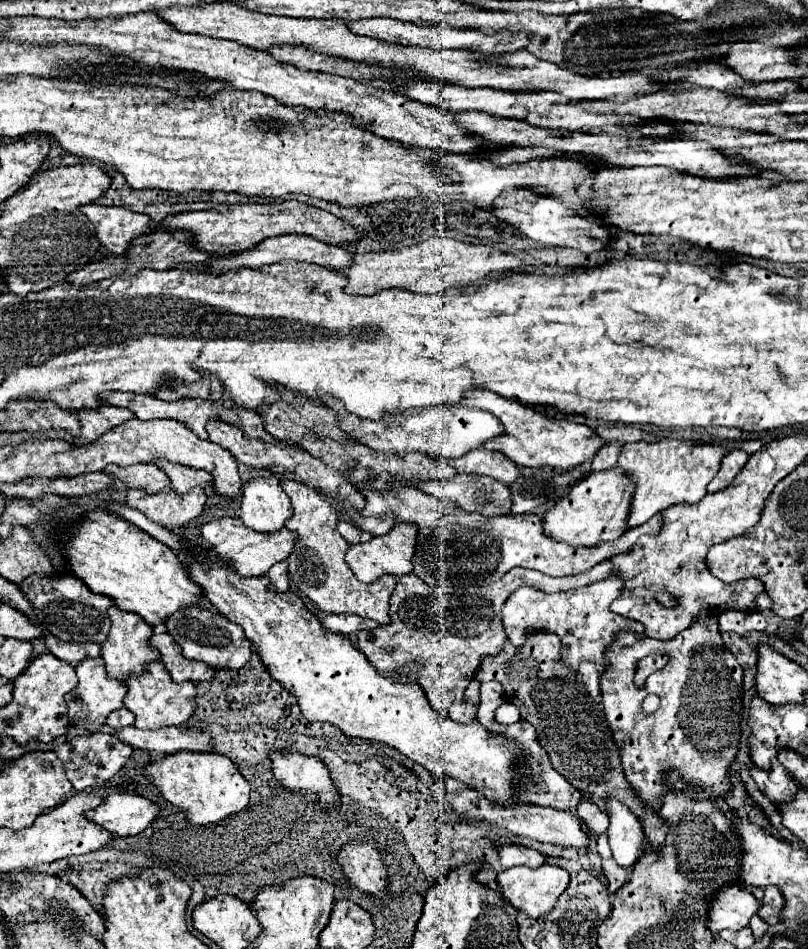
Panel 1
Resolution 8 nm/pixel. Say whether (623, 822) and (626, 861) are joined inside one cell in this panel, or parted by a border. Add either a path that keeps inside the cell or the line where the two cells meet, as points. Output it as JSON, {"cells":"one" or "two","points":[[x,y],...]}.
{"cells":"one","points":[[619,830],[623,847]]}

